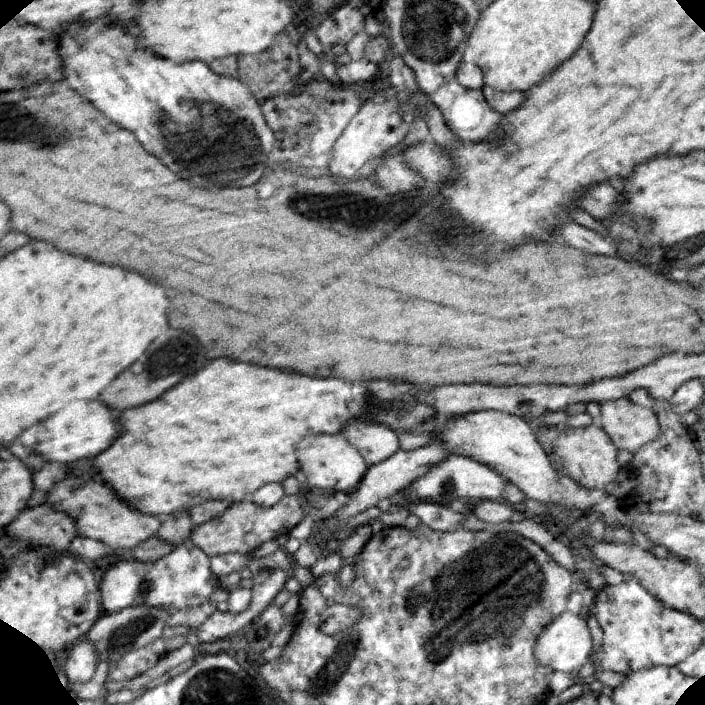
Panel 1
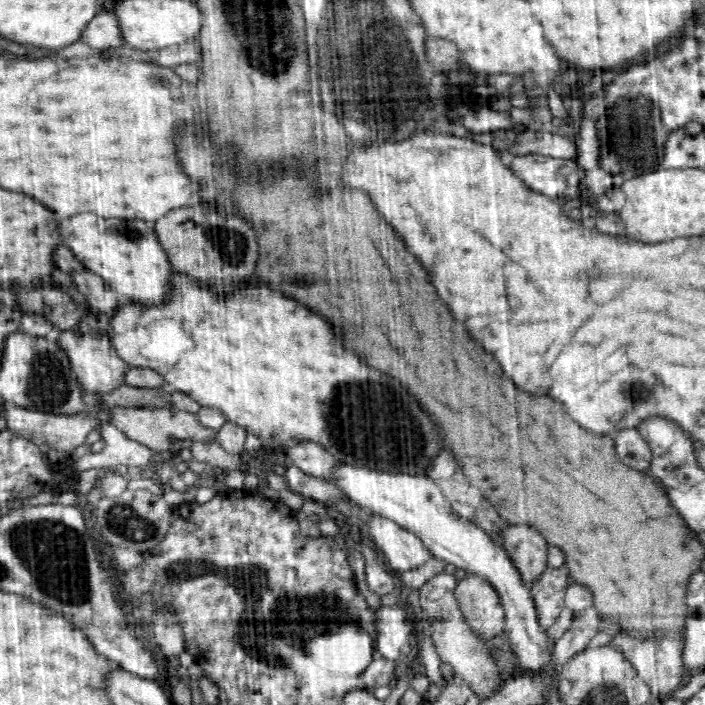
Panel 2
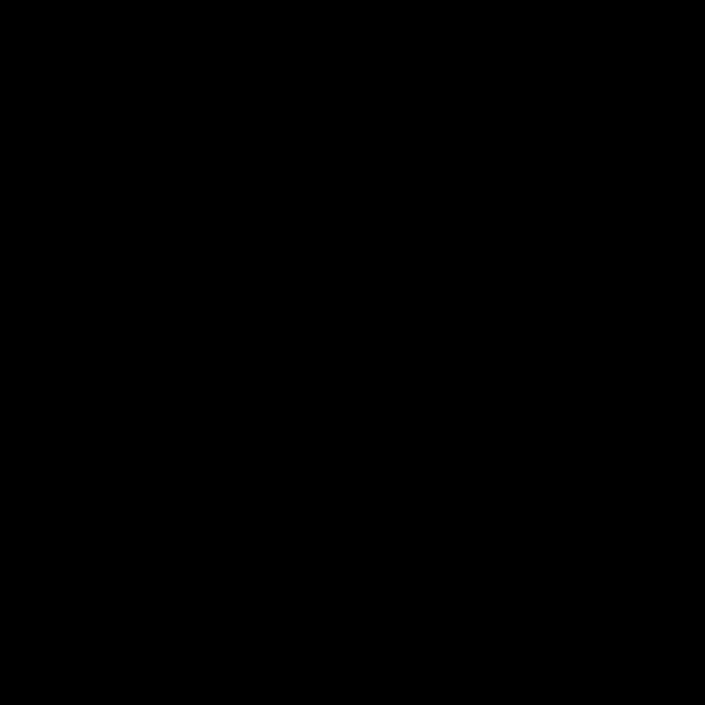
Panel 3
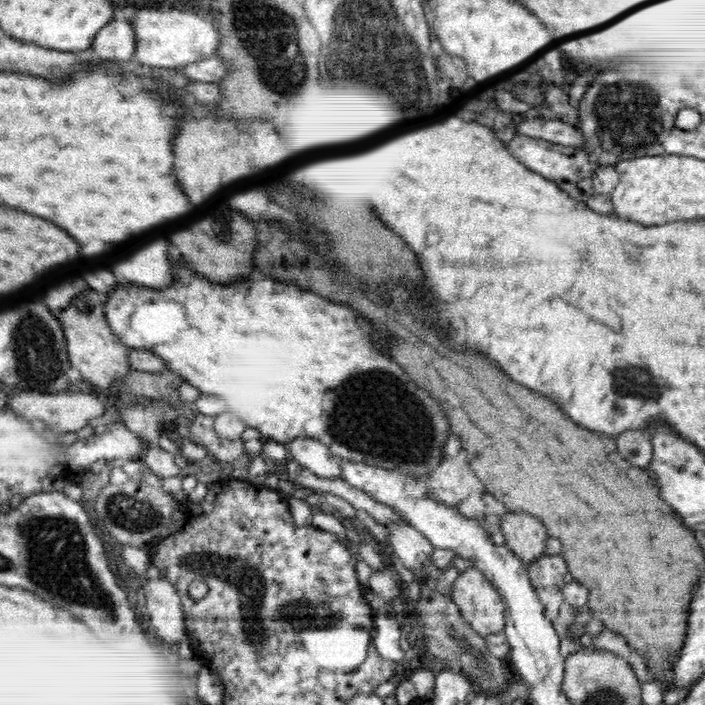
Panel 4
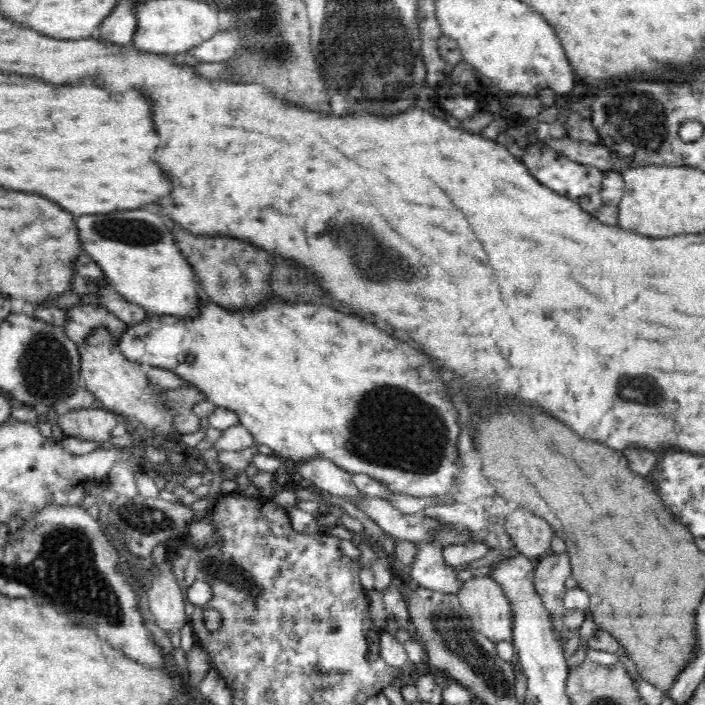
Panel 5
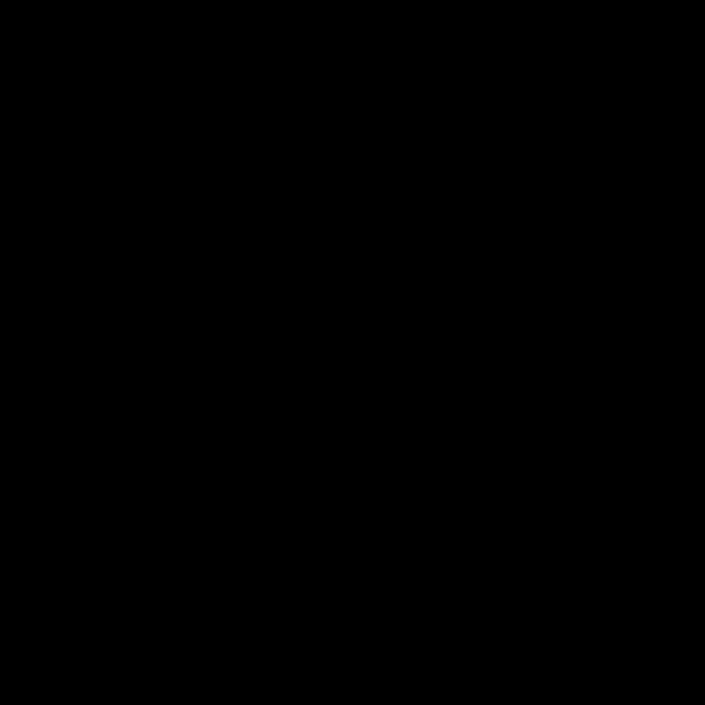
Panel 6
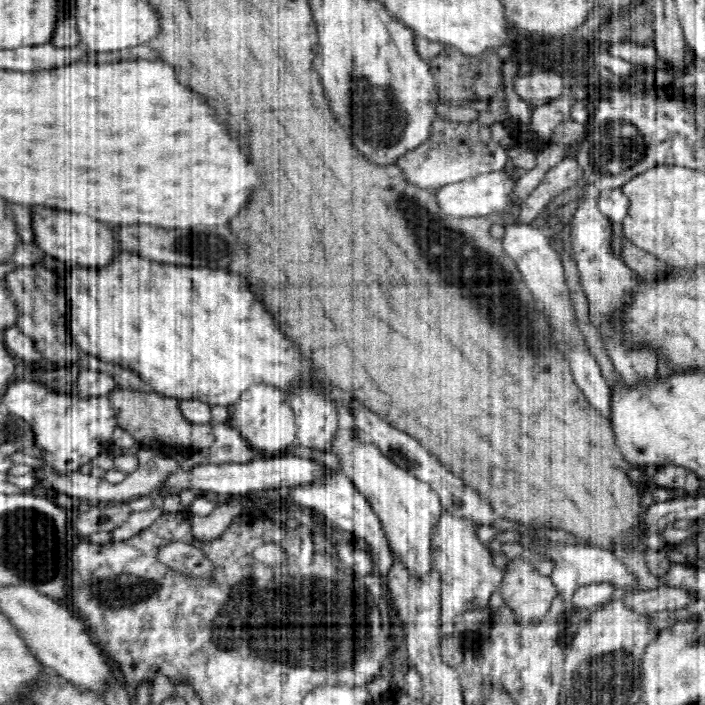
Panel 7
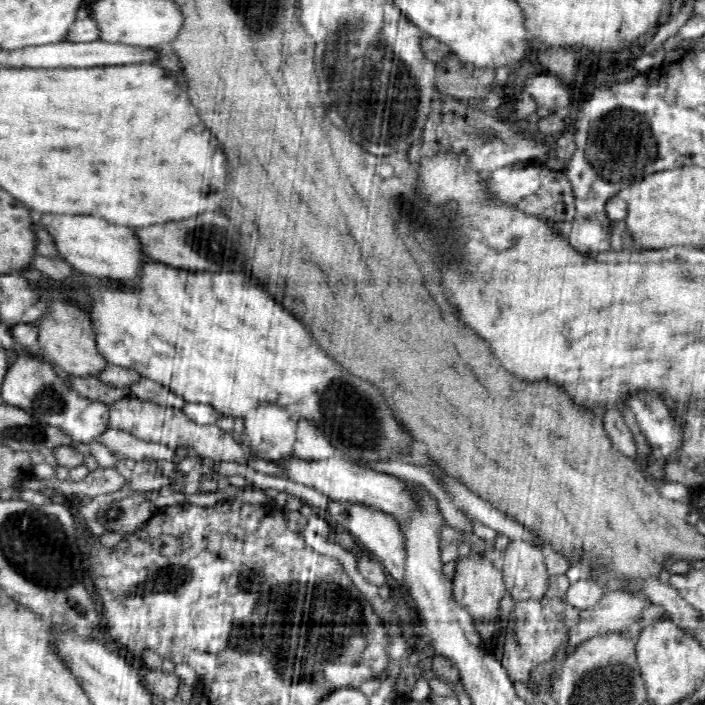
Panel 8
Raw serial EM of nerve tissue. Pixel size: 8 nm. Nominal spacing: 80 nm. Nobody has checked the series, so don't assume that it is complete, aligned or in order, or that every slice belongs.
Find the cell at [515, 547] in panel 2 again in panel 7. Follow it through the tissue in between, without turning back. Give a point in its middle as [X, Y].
[528, 593]

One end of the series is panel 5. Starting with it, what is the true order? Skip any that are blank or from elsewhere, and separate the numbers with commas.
5, 4, 2, 8, 1, 7

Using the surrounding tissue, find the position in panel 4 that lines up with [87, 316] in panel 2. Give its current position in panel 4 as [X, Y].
[74, 288]

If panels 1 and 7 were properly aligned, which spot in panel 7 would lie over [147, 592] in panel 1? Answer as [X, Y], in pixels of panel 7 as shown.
[43, 413]

